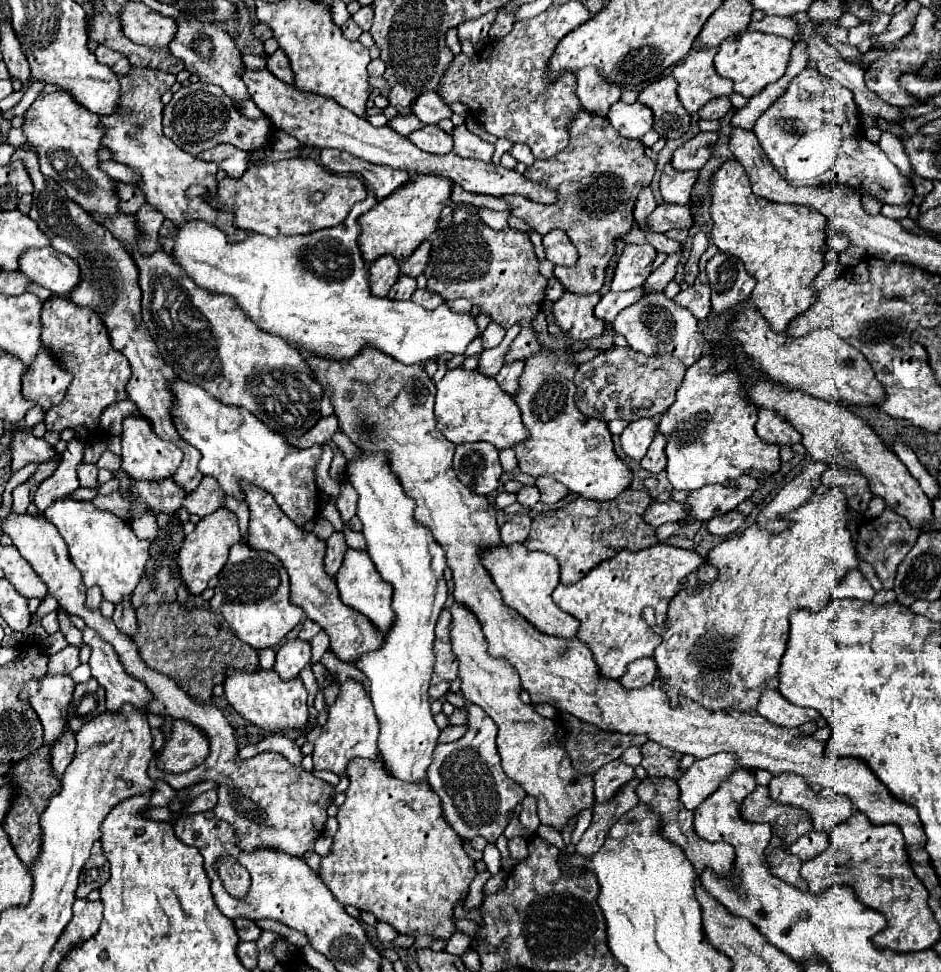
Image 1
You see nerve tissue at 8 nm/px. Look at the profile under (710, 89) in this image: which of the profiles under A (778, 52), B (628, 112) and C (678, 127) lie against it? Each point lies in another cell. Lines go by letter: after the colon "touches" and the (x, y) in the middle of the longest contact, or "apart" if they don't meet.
A: touches (721, 75)
B: apart
C: touches (678, 96)

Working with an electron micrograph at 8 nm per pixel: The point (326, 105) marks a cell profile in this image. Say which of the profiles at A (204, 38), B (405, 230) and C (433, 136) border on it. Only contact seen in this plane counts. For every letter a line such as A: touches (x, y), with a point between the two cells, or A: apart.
A: touches (243, 81)
B: touches (435, 175)
C: touches (426, 151)

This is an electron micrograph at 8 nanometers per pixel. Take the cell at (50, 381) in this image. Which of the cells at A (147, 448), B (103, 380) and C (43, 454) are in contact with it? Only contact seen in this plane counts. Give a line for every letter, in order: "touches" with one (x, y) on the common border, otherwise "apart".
A: apart
B: touches (61, 366)
C: apart

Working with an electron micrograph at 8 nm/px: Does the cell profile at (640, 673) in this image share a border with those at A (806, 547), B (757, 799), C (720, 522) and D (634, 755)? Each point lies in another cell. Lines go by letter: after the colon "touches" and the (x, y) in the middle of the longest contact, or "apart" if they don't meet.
A: touches (655, 666)
B: apart
C: apart
D: apart

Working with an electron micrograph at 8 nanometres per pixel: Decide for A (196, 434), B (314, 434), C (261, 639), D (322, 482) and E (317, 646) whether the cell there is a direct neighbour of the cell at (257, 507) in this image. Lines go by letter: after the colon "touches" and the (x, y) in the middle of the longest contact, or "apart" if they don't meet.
A: touches (272, 497)
B: apart
C: touches (284, 569)
D: apart
E: touches (328, 638)

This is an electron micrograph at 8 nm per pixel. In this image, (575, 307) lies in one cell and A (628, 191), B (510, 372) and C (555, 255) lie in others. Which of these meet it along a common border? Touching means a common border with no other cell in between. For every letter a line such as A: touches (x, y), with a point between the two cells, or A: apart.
A: touches (580, 294)
B: apart
C: apart

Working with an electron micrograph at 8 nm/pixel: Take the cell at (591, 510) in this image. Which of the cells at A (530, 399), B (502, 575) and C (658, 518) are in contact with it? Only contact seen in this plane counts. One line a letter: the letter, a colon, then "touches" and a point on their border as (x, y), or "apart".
A: touches (603, 501)
B: touches (550, 555)
C: touches (644, 518)

